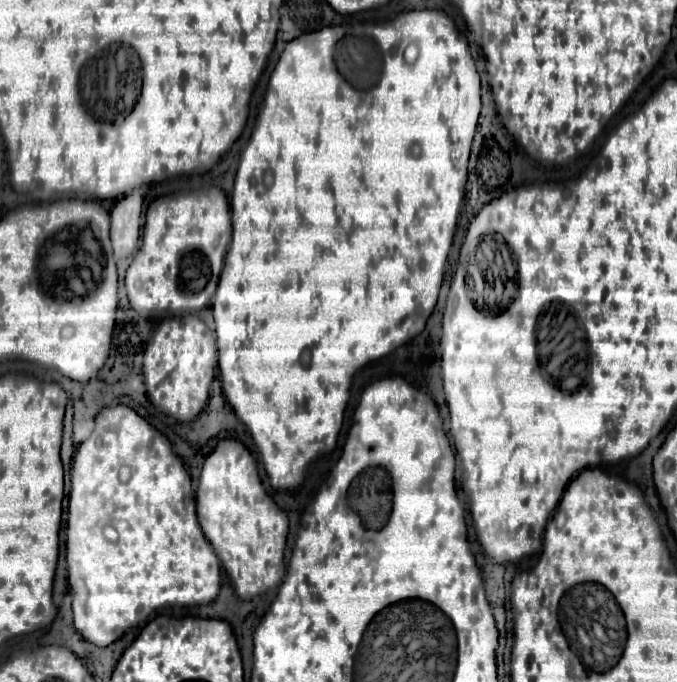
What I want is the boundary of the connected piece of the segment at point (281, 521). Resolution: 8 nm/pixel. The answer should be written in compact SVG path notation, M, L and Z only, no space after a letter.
M236 438L218 440L216 448L206 456L202 472L200 472L198 490L196 490L196 510L198 510L198 522L202 526L202 532L206 534L212 548L216 550L223 570L230 576L230 580L242 600L248 600L256 594L264 594L282 582L284 568L280 564L282 564L284 548L286 548L288 516L266 494L262 480L256 472L256 462L254 462L252 454Z

